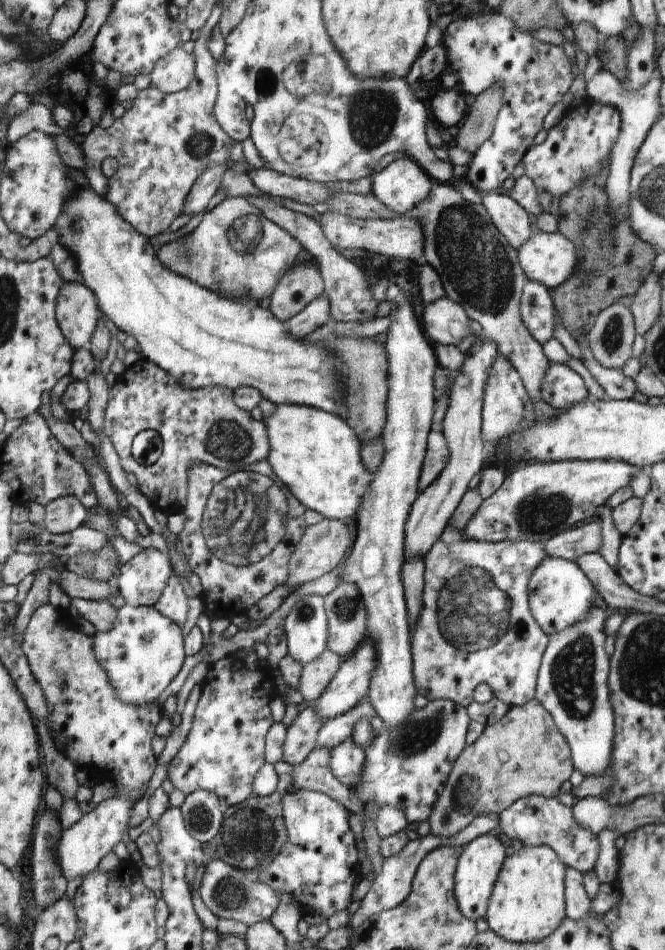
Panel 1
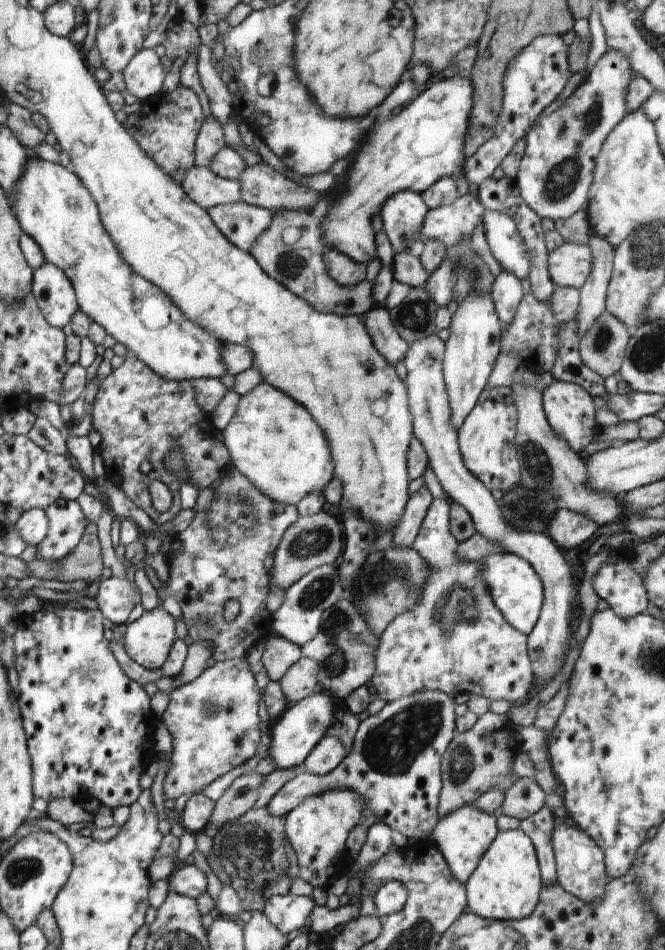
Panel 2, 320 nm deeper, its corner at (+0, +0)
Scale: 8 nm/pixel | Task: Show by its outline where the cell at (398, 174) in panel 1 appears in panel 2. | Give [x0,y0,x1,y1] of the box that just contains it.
[379,191,429,252]

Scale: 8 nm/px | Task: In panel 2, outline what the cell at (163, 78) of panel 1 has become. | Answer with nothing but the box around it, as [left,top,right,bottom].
[121,49,165,99]

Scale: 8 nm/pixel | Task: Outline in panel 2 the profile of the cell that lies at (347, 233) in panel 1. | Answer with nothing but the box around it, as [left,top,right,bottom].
[416,190,484,242]

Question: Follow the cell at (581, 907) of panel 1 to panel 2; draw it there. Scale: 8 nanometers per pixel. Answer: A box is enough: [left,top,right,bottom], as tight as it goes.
[519,805,557,886]

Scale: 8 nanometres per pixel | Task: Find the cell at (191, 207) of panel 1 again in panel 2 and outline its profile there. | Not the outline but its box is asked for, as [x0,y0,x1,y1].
[196,117,224,167]

